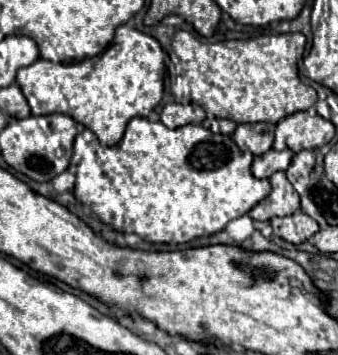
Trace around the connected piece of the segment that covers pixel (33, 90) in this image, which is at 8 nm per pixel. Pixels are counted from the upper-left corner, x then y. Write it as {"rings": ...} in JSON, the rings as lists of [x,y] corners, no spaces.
{"rings":[[[127,25],[117,27],[111,45],[89,59],[77,63],[51,63],[37,59],[33,65],[17,71],[21,87],[33,115],[65,113],[83,127],[91,129],[103,145],[121,141],[127,123],[133,117],[147,117],[163,97],[165,53],[157,39]]]}

